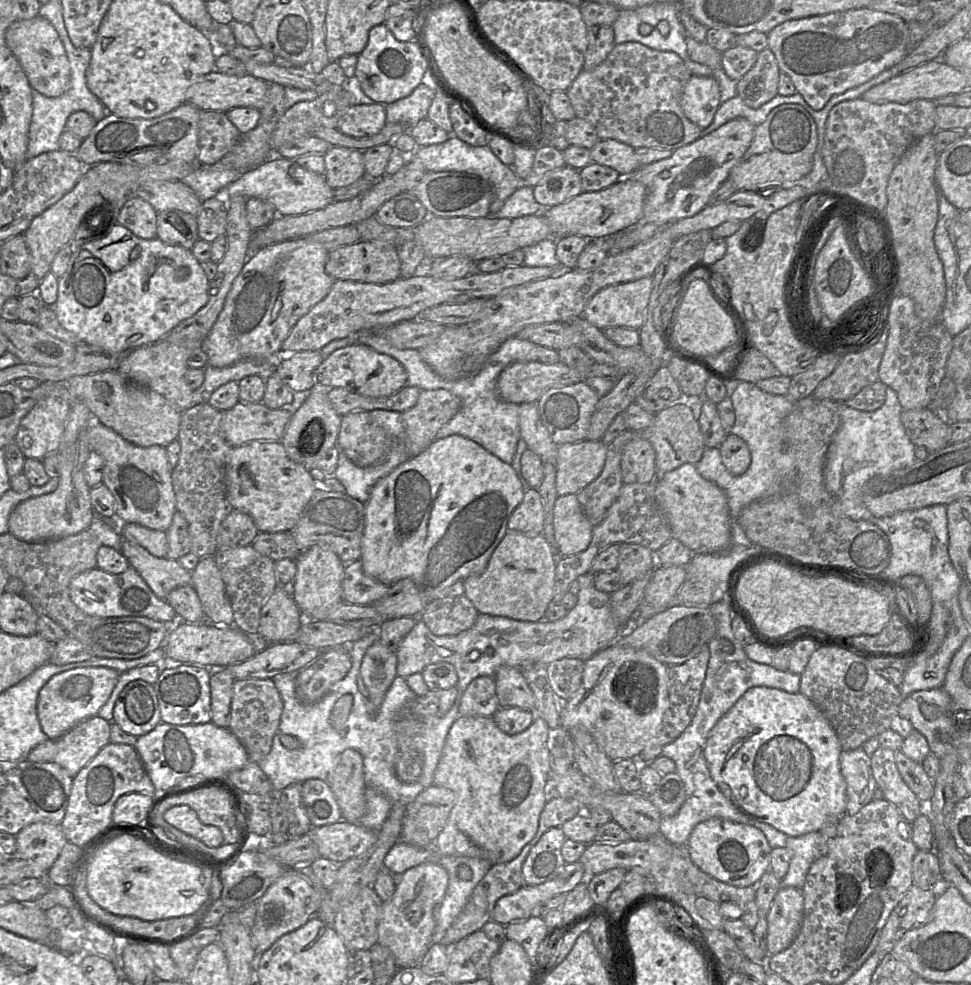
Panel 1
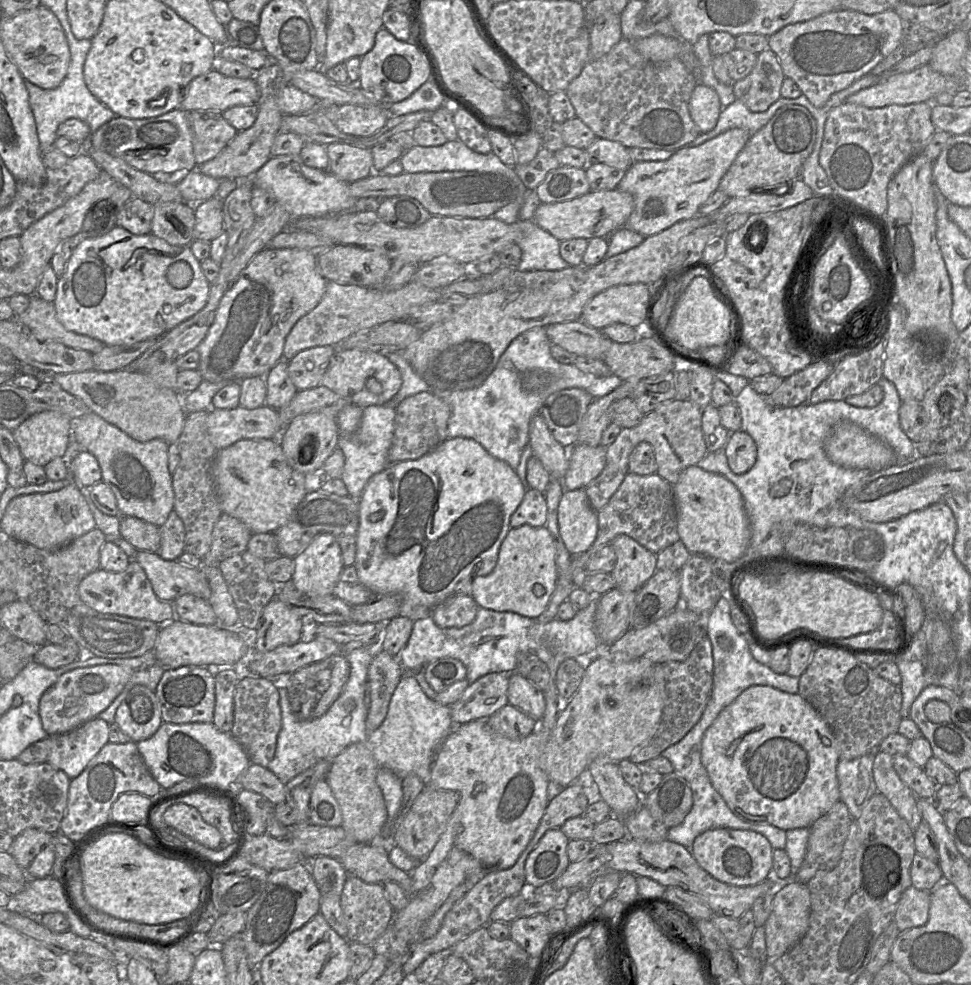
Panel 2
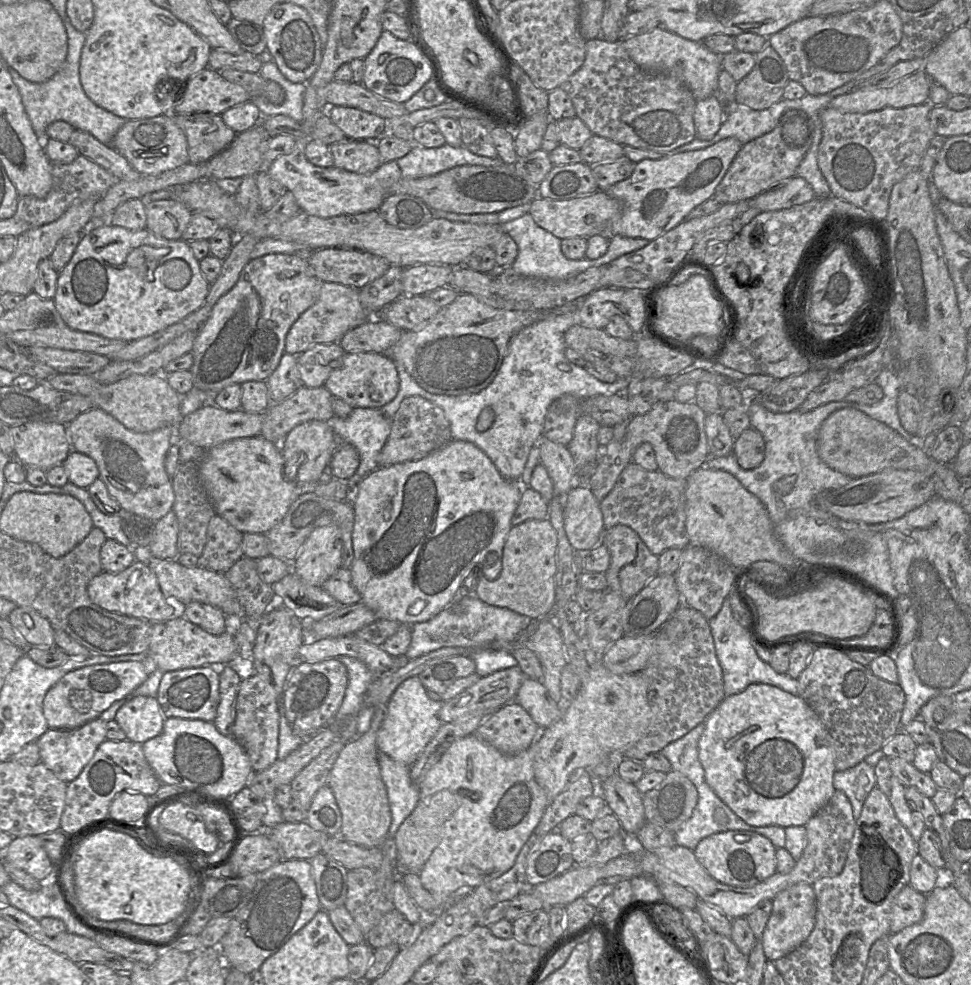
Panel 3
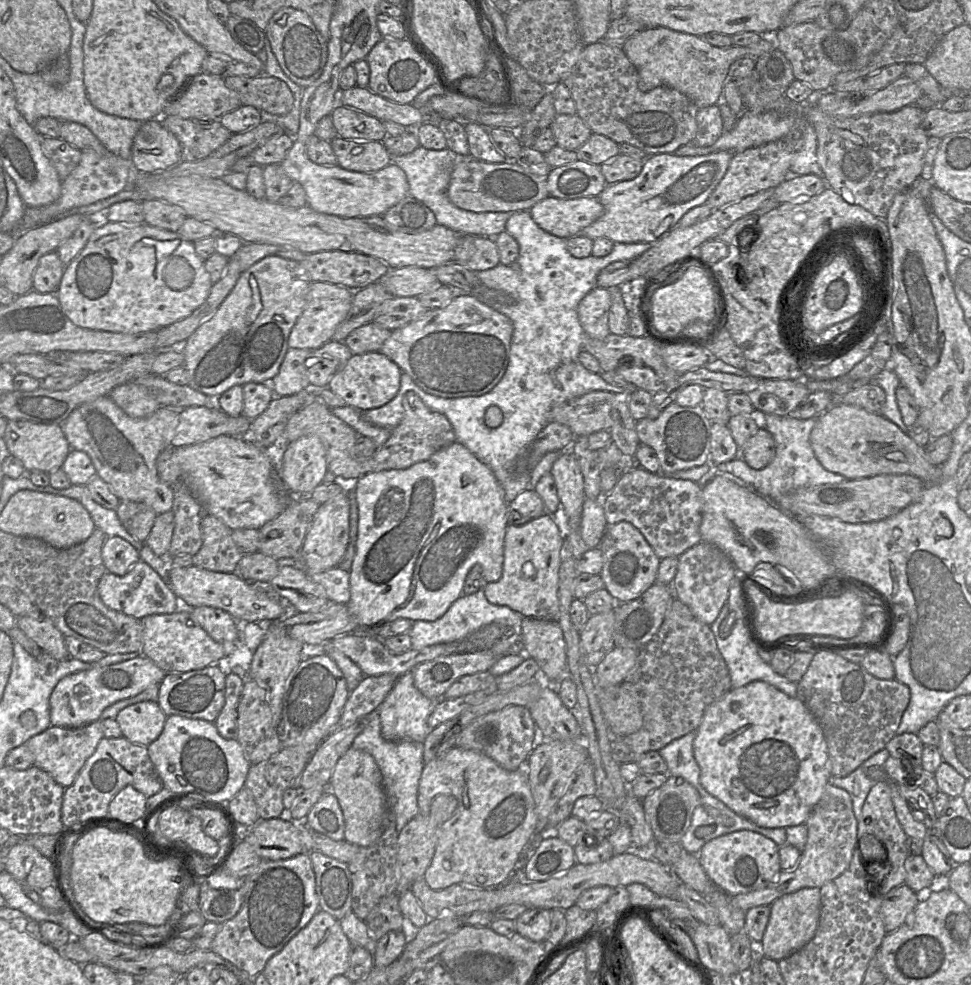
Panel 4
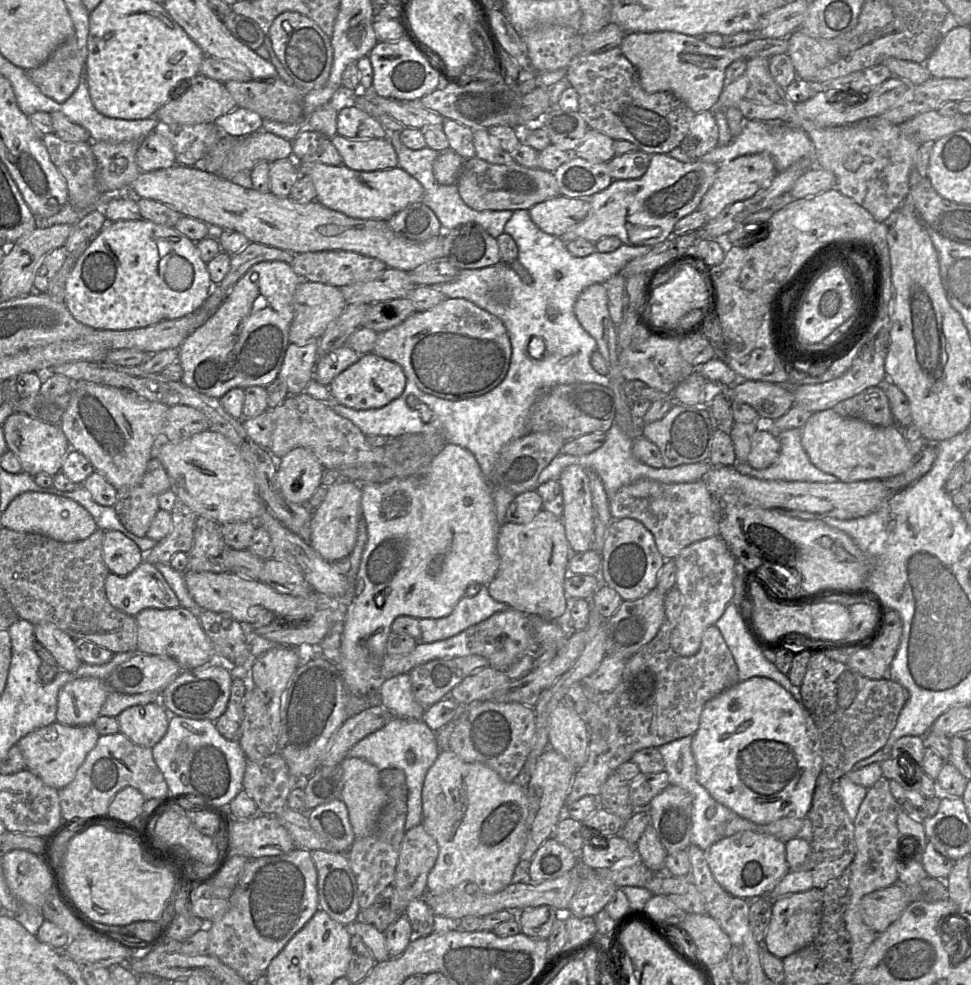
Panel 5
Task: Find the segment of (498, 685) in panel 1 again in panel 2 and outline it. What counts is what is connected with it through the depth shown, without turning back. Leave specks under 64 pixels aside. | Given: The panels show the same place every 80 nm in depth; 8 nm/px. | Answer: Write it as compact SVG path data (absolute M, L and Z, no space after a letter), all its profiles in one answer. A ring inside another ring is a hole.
M514 671L509 677L508 704L517 707L534 720L540 720L545 712L543 691L532 685L525 677Z

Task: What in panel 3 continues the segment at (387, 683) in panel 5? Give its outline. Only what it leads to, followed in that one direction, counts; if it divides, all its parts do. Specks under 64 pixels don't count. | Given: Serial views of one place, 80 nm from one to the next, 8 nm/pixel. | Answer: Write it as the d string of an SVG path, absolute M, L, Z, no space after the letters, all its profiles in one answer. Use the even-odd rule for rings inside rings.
M417 676L403 681L396 688L386 705L384 720L376 734L378 751L396 761L411 766L442 725L439 719L441 706L441 701L431 700L427 696L427 690Z

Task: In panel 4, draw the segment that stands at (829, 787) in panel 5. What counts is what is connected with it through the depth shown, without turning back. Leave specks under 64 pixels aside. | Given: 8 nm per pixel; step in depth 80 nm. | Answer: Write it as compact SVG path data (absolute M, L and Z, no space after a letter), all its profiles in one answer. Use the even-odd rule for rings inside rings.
M829 782L805 824L808 838L797 867L793 871L781 870L778 876L762 889L731 896L735 906L745 912L756 906L771 906L779 897L802 888L820 888L826 882L840 876L848 868L856 845L858 828L849 793Z

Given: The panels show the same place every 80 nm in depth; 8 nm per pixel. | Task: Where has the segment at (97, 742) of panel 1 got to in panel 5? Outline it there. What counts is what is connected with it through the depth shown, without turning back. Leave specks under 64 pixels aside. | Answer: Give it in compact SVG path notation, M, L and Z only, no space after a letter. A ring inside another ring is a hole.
M54 722L38 728L16 744L26 762L26 769L42 780L44 784L61 790L70 784L88 753L95 747L99 734L94 725L67 726Z

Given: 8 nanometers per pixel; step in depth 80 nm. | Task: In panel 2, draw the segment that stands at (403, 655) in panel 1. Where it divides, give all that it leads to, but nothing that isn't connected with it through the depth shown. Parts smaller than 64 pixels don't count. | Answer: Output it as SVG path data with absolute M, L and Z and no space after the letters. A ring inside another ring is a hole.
M593 596L587 607L577 610L575 616L567 621L554 619L547 623L541 623L536 619L521 616L517 613L505 611L498 612L494 610L479 607L476 617L472 623L462 628L440 628L435 624L431 615L419 618L414 621L411 635L401 650L398 660L405 673L423 671L423 668L438 659L455 658L460 660L466 667L466 680L473 683L475 680L488 673L495 672L514 672L516 670L516 655L520 651L536 652L539 648L553 646L560 655L565 658L575 658L581 661L587 661L589 656L593 656L601 650L600 641L595 628L595 614L597 602L600 596Z

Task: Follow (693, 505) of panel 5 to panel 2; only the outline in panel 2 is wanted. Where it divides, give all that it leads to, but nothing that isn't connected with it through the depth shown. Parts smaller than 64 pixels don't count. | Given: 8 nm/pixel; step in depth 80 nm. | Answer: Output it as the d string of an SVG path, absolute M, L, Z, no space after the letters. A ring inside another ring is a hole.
M628 472L617 491L597 515L598 532L593 545L585 552L571 554L572 580L574 569L586 569L589 558L620 534L630 536L654 554L680 540L673 485L657 473L642 476Z

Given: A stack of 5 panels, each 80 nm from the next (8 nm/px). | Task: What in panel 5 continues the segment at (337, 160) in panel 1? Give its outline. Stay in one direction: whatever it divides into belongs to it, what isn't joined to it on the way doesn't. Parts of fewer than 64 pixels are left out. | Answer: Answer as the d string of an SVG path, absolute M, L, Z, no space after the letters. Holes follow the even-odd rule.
M336 134L331 139L345 166L358 171L386 170L398 166L398 157L385 138L349 139Z

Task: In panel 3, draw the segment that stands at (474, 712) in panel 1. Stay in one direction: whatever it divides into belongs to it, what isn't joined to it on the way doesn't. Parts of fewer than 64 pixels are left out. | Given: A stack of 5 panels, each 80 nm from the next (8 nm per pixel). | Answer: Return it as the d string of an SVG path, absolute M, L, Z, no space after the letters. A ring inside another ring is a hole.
M519 666L481 677L455 697L442 702L439 719L442 723L451 723L475 711L496 711L514 701L516 692L525 678L528 677Z

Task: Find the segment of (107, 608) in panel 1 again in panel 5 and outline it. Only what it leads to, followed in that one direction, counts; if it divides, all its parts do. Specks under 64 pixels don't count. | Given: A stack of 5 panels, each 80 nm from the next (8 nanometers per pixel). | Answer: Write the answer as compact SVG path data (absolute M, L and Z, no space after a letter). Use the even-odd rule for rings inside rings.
M143 561L127 576L109 573L105 581L105 593L113 607L133 617L148 608L170 609L180 606L176 594L170 588L163 575L154 565L146 561Z

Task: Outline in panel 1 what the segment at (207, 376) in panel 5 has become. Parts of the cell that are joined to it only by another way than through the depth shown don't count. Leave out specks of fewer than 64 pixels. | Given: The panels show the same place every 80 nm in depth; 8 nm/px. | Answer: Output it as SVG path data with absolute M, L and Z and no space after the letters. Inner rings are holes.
M307 237L251 253L201 346L208 357L208 366L223 368L243 359L275 359L297 321L322 301L335 283L325 270L328 254L329 250L322 244Z

